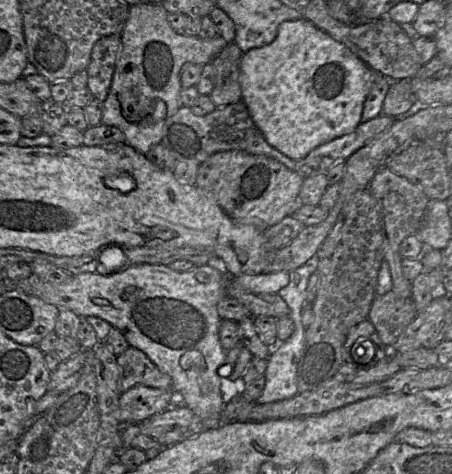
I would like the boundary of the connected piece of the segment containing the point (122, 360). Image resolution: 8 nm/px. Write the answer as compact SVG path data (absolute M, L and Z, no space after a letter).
M129 347L117 356L119 392L122 394L136 385L173 391L172 378L159 368L141 350Z

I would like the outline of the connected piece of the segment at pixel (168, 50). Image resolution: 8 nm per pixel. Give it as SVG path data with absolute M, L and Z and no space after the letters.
M161 3L130 6L129 17L120 34L120 55L108 96L103 102L101 124L120 129L125 135L125 143L143 155L161 142L167 120L182 106L179 94L183 65L205 65L229 44L221 36L202 39L179 35L170 26L168 16Z

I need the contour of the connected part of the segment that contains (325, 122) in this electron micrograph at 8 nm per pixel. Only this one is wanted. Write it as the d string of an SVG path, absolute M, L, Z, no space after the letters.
M307 19L284 21L279 25L272 43L243 53L239 76L241 100L265 140L287 157L298 160L318 146L348 134L357 127L373 83L373 72L347 46Z

